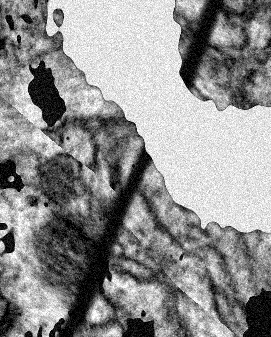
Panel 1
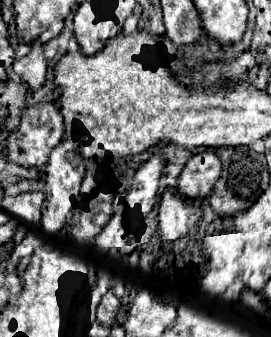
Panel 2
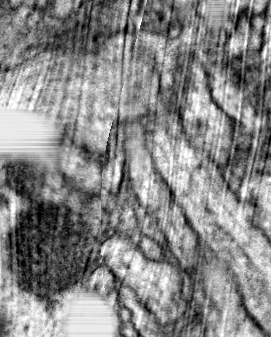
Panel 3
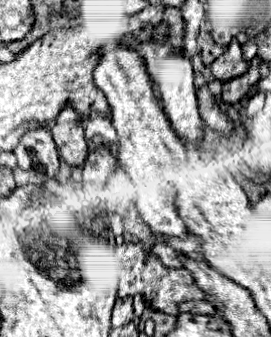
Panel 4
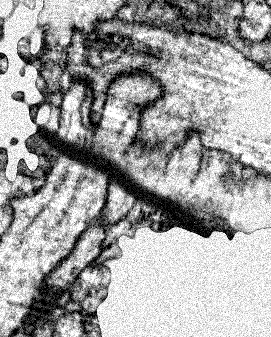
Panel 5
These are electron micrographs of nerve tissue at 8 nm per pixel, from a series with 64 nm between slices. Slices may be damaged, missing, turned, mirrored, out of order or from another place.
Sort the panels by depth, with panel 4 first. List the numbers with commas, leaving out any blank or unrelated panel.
4, 5, 3, 1, 2

